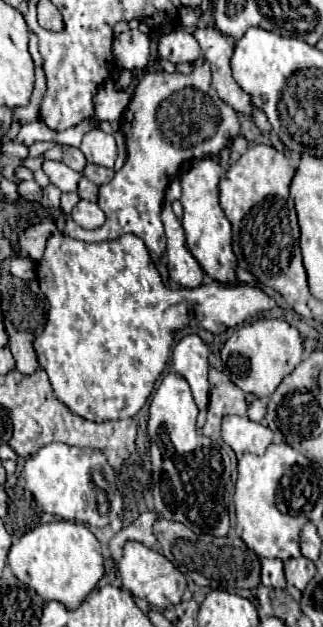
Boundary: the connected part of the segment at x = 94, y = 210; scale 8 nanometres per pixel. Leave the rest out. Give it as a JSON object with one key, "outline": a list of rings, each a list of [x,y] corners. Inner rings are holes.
{"outline":[[[81,199],[75,209],[71,211],[71,217],[75,219],[75,223],[79,223],[83,229],[97,229],[105,223],[105,213],[101,211],[101,207],[93,201],[85,201]]]}

